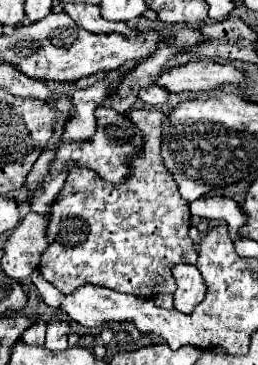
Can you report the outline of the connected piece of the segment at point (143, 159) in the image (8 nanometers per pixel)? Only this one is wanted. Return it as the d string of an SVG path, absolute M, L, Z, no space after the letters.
M135 107L129 111L129 117L137 123L143 133L143 153L131 161L131 173L125 183L111 185L103 181L95 171L71 167L67 181L61 189L59 201L51 209L49 223L49 249L41 257L39 271L41 275L55 285L61 293L71 293L83 283L95 283L109 287L113 291L137 295L137 297L153 297L157 293L173 293L177 289L175 277L171 269L177 263L195 263L197 251L193 241L189 239L189 203L181 197L173 173L165 167L161 159L161 139L163 125L167 123L167 115L153 107Z

